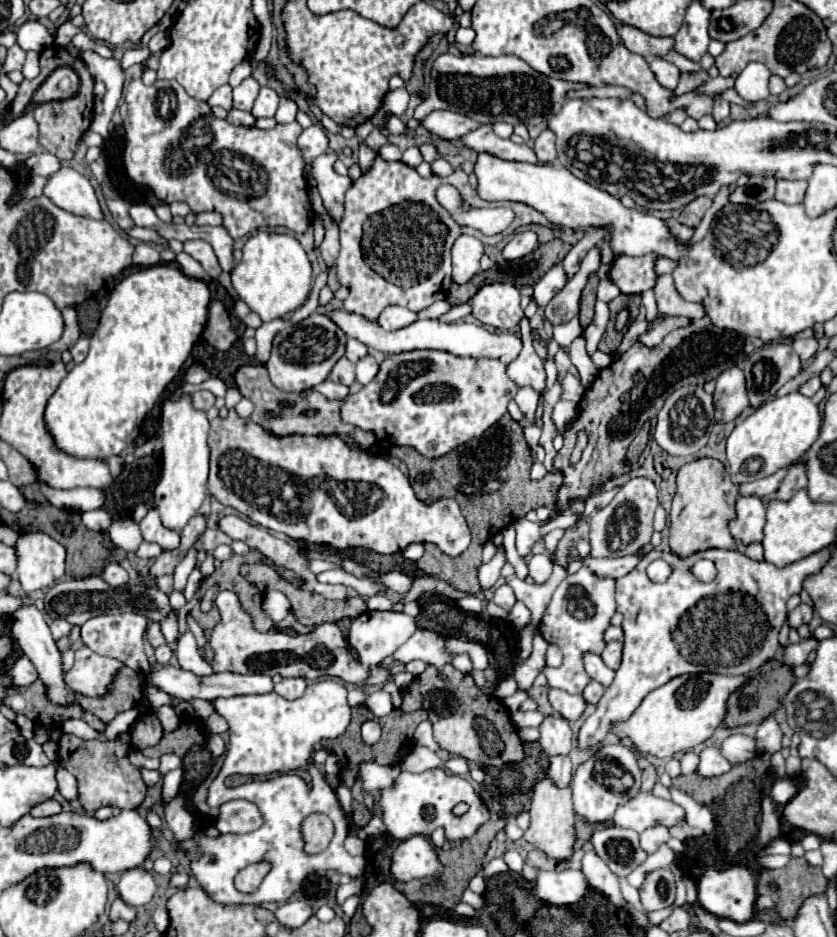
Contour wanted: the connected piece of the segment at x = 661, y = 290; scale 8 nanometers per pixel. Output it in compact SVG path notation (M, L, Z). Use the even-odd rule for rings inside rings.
M661 275L653 291L659 305L659 317L681 315L689 319L701 319L705 315L705 307L701 303L691 303L679 295L679 291L673 285L671 275Z

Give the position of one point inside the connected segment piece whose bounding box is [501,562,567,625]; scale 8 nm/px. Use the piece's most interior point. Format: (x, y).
(537, 597)

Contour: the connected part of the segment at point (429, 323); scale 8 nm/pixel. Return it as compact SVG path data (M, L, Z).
M331 309L327 313L327 317L347 337L355 337L361 343L365 343L367 347L373 347L387 355L413 351L413 349L439 349L439 351L447 351L457 357L491 357L491 359L499 359L501 363L511 363L511 359L515 359L515 355L519 355L519 337L515 333L491 333L483 325L473 325L473 323L465 323L465 321L443 323L437 319L425 319L425 321L415 321L397 331L385 331L379 323L369 321L363 315L351 313L345 309Z

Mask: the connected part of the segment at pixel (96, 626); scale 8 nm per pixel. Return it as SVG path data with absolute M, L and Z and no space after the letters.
M139 613L97 615L97 617L93 617L81 625L81 639L91 651L105 655L105 657L113 657L113 659L121 661L123 665L127 665L135 671L143 671L147 675L151 671L151 667L149 667L149 661L143 653L143 631L145 631L145 627L147 627L147 617L143 617Z

